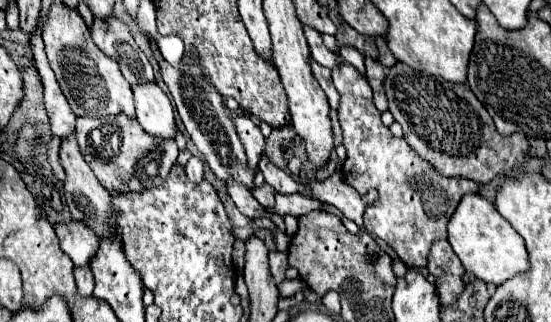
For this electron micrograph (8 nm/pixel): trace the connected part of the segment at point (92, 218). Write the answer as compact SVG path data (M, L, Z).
M75 132L69 134L67 138L61 138L61 148L59 148L59 162L65 168L65 182L63 182L63 190L65 190L65 200L67 206L73 214L75 220L87 222L87 226L97 234L97 236L105 236L109 226L117 226L117 214L113 212L111 206L111 194L99 184L99 180L95 178L95 174L91 172L91 168L87 166L87 162L83 160L83 154L79 150Z

